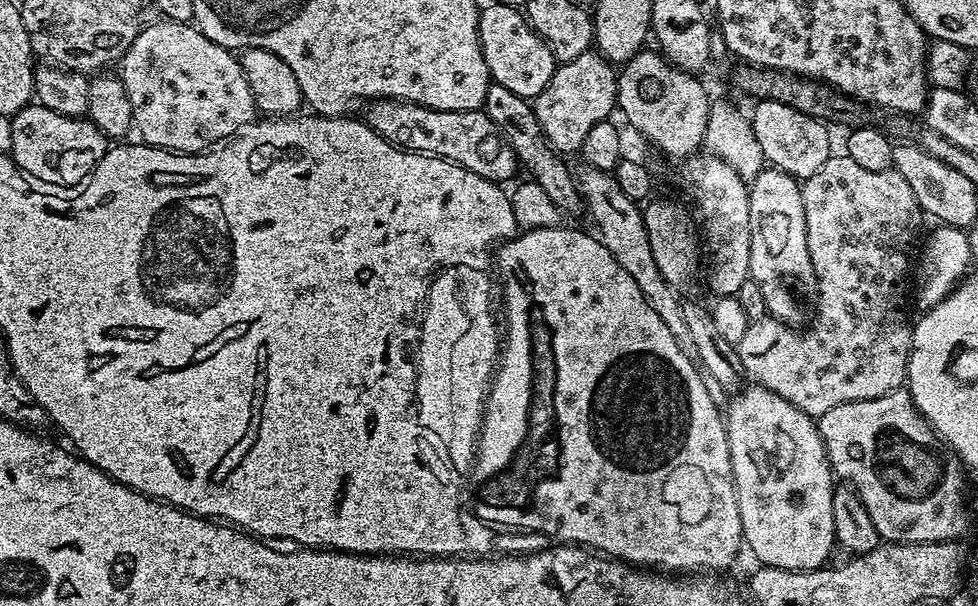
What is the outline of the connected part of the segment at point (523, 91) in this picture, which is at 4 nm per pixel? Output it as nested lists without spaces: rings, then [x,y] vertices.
[[[485,3],[480,10],[478,32],[491,83],[501,84],[527,101],[546,90],[558,65],[550,46],[529,26],[521,9],[519,12],[512,4]]]

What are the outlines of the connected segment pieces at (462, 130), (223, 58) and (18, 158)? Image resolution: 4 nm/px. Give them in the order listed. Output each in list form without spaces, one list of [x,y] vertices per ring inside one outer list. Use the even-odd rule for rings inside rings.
[[[373,100],[367,105],[366,122],[383,140],[405,148],[408,152],[423,152],[426,156],[437,156],[443,160],[454,160],[466,170],[478,174],[487,180],[505,182],[518,170],[517,156],[514,150],[504,141],[500,128],[491,120],[485,111],[455,112],[454,110],[434,110],[421,104],[411,104],[408,100]]]
[[[163,18],[157,21],[157,24],[145,23],[141,27],[134,42],[124,51],[118,70],[133,106],[132,122],[135,131],[140,131],[139,139],[154,148],[195,154],[243,132],[257,119],[258,109],[239,59],[229,49],[210,42],[210,38],[202,35],[200,29],[191,23],[179,24]]]
[[[38,102],[30,103],[16,113],[11,117],[10,124],[10,155],[14,163],[23,170],[25,176],[56,190],[72,190],[83,185],[110,147],[109,138],[90,119],[58,114]]]

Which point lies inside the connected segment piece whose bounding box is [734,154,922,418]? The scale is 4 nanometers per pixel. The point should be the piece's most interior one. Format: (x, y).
(861, 225)

